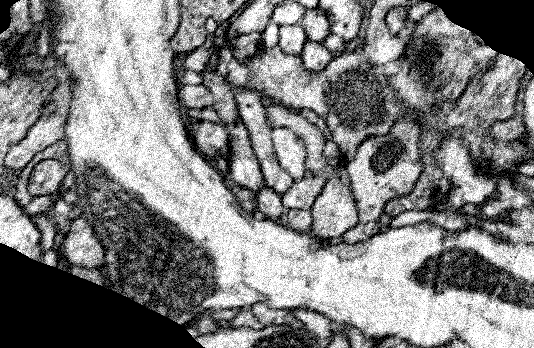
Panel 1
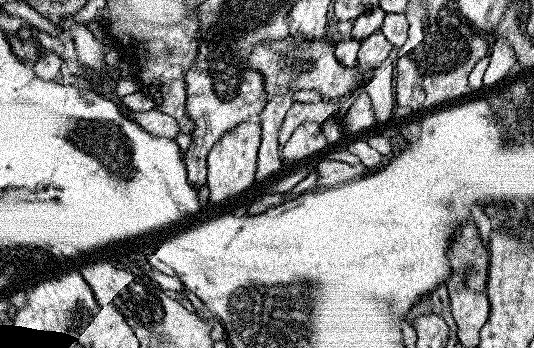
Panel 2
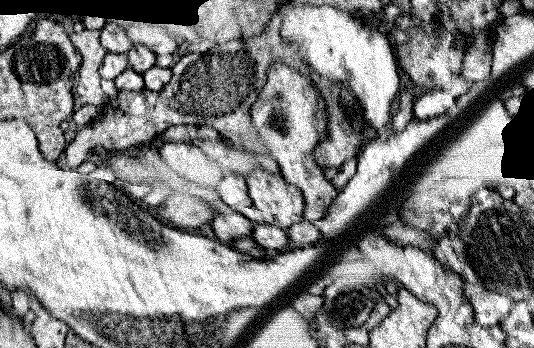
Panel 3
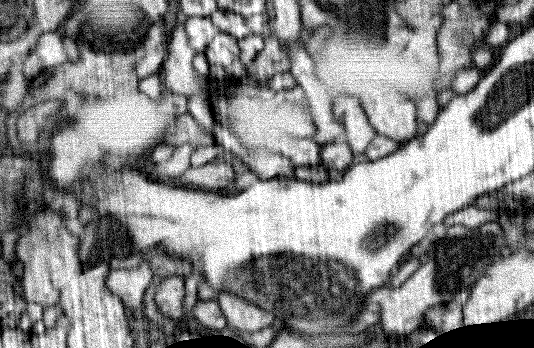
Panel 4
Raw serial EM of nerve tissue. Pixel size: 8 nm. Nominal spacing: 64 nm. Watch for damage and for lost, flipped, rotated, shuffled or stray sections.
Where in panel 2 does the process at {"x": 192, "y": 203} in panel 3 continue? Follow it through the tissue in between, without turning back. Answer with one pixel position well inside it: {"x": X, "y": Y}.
{"x": 333, "y": 174}

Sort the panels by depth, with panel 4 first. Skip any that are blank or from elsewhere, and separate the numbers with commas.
4, 2, 1, 3

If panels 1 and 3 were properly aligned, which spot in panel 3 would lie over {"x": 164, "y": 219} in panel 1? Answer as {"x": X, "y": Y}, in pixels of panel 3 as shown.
{"x": 208, "y": 317}

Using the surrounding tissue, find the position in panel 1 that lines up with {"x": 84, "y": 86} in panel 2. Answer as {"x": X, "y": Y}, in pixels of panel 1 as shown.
{"x": 508, "y": 230}

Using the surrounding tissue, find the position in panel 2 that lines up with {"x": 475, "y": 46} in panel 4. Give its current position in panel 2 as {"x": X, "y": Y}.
{"x": 145, "y": 100}

